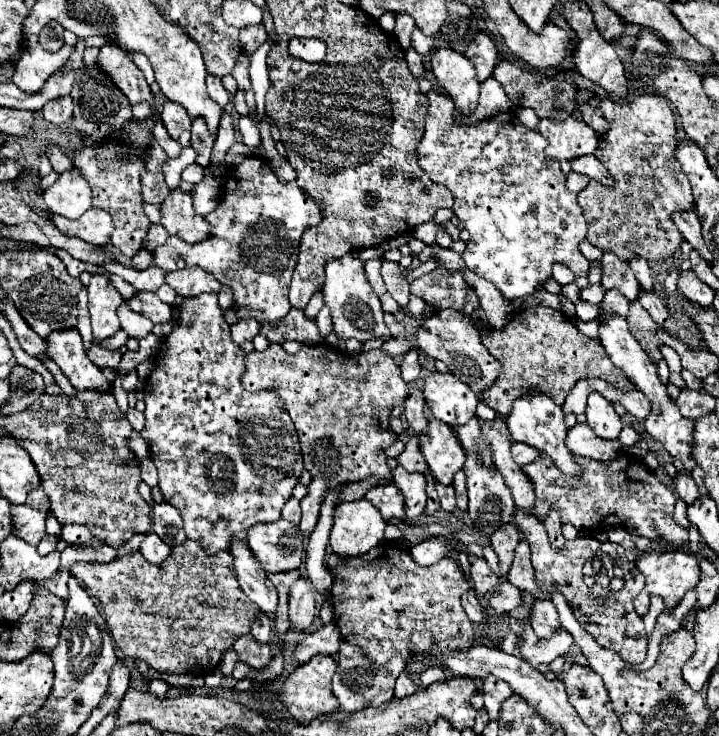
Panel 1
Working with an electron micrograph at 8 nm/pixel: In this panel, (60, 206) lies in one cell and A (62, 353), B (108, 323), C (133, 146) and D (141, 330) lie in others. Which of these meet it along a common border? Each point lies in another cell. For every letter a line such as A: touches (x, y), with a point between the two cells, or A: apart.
A: apart
B: apart
C: touches (88, 184)
D: apart

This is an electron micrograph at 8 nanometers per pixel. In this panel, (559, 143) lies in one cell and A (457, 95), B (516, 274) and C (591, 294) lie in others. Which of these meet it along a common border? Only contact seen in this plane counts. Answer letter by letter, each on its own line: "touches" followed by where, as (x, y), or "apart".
A: apart
B: touches (545, 147)
C: apart

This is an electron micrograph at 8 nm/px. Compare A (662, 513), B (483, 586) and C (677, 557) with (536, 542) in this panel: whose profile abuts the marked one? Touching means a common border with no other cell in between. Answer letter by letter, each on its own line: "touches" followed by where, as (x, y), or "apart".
A: touches (536, 517)
B: apart
C: touches (640, 591)

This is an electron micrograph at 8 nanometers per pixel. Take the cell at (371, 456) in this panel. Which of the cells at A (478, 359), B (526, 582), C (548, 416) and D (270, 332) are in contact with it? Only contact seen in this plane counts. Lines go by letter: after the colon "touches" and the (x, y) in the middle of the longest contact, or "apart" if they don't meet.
A: touches (388, 355)
B: apart
C: apart
D: touches (314, 345)

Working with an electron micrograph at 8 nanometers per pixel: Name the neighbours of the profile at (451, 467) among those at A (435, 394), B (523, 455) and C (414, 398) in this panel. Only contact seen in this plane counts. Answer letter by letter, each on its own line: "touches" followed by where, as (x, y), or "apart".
A: touches (443, 421)
B: apart
C: touches (427, 428)

